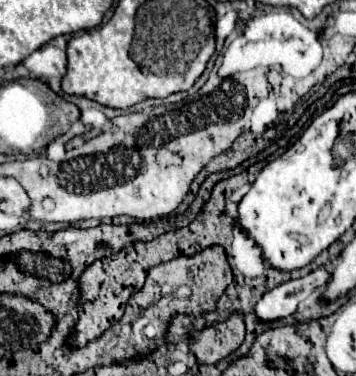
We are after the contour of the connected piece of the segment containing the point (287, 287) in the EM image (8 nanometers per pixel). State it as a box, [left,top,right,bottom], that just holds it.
[256,266,330,322]

